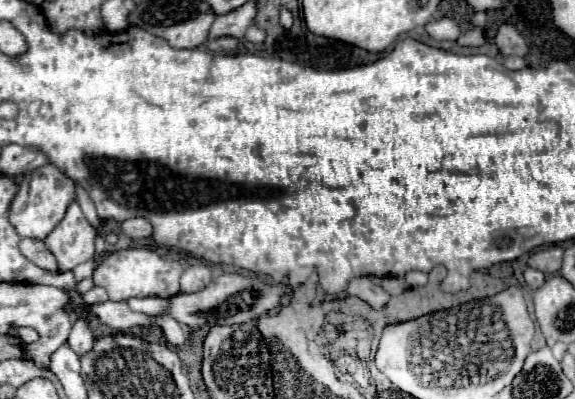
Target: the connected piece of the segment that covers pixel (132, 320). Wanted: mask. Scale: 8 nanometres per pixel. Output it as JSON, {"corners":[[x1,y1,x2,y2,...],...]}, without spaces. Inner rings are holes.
{"corners":[[103,302,103,304,95,304,95,306,87,306,87,312,93,312,103,324,111,326,117,332,127,332,133,326,145,326,149,328,153,324,153,320,145,314,133,312,127,302]]}

